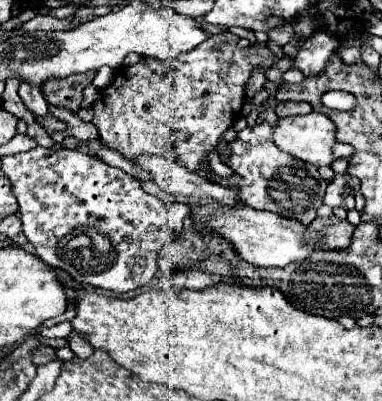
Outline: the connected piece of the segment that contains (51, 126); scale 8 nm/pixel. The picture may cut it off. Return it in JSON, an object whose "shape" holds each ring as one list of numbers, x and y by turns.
{"shape":[[48,112,48,116,42,116,38,118,38,124,48,132,48,134,54,134,54,132,62,132,66,130,66,124,62,120,58,120,54,114]]}

